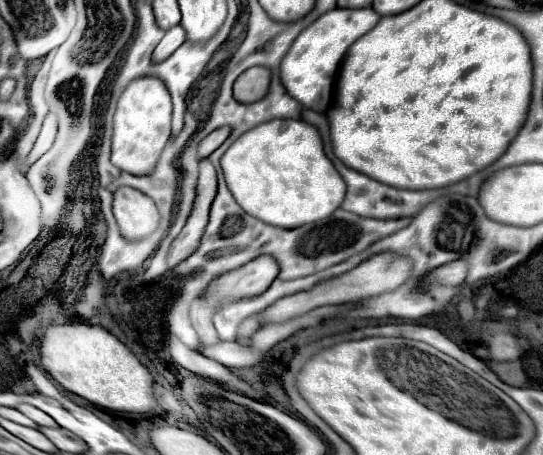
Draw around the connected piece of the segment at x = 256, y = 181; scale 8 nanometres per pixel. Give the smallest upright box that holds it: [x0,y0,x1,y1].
[220,119,346,229]

